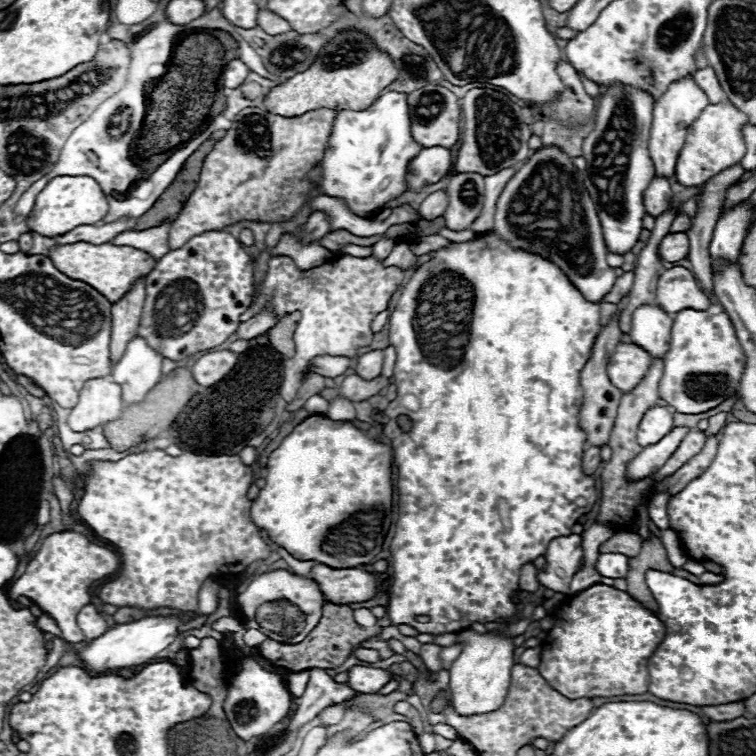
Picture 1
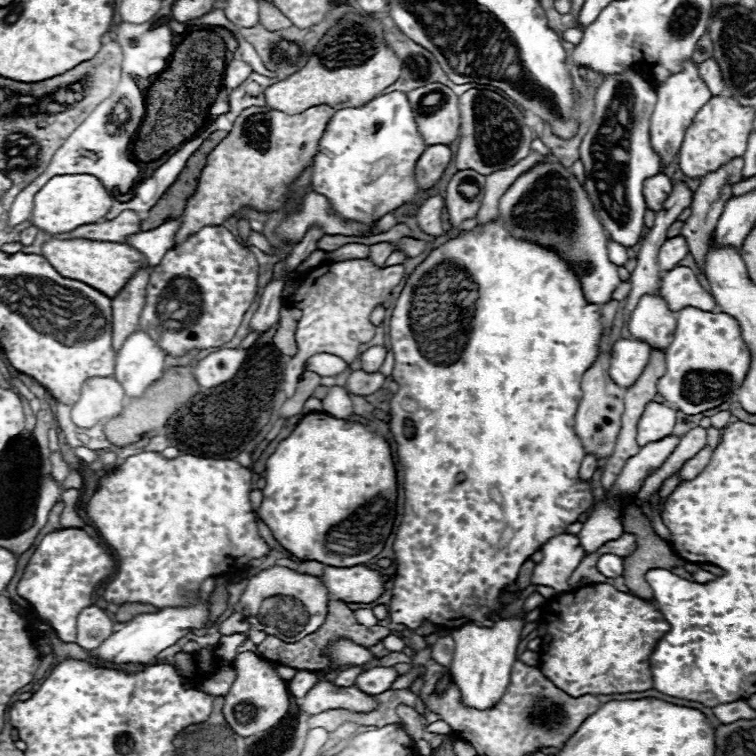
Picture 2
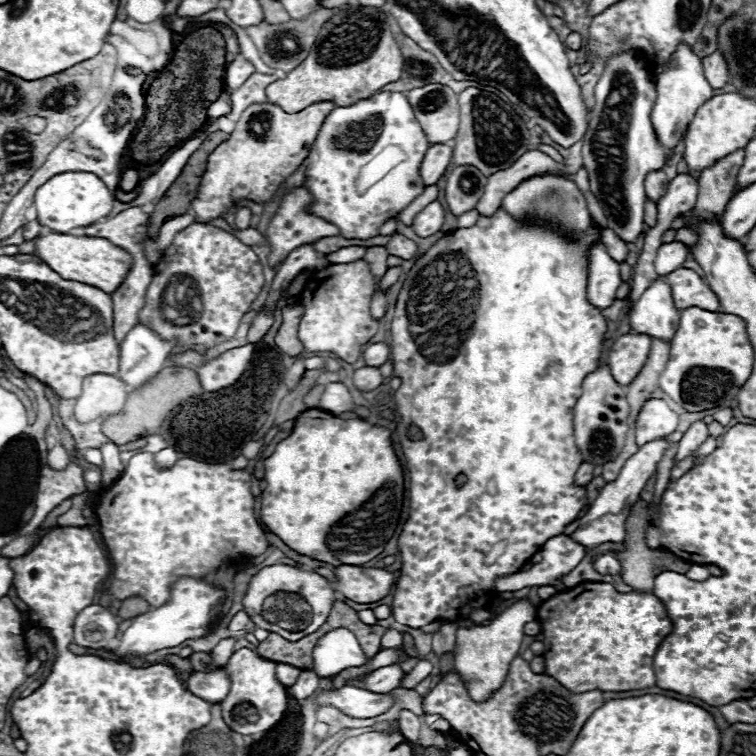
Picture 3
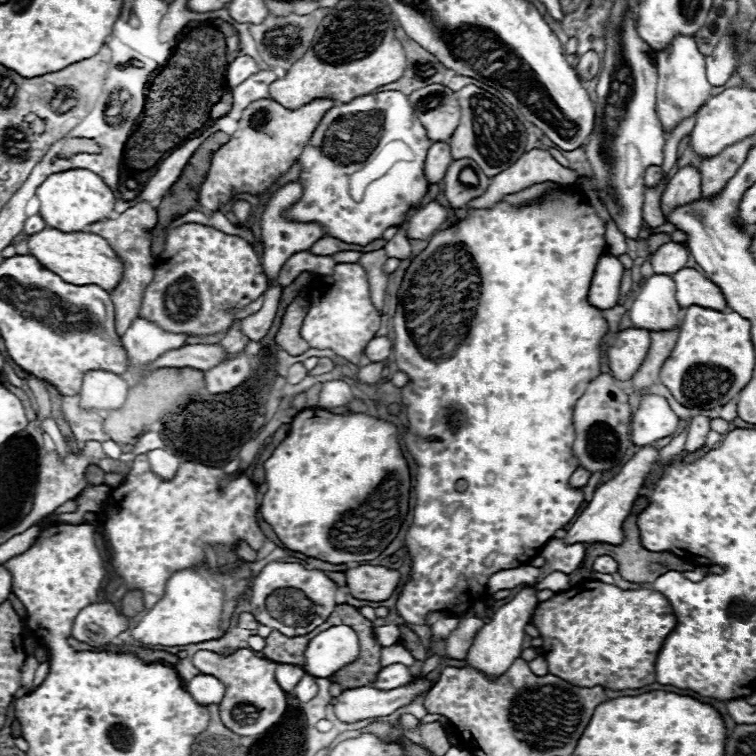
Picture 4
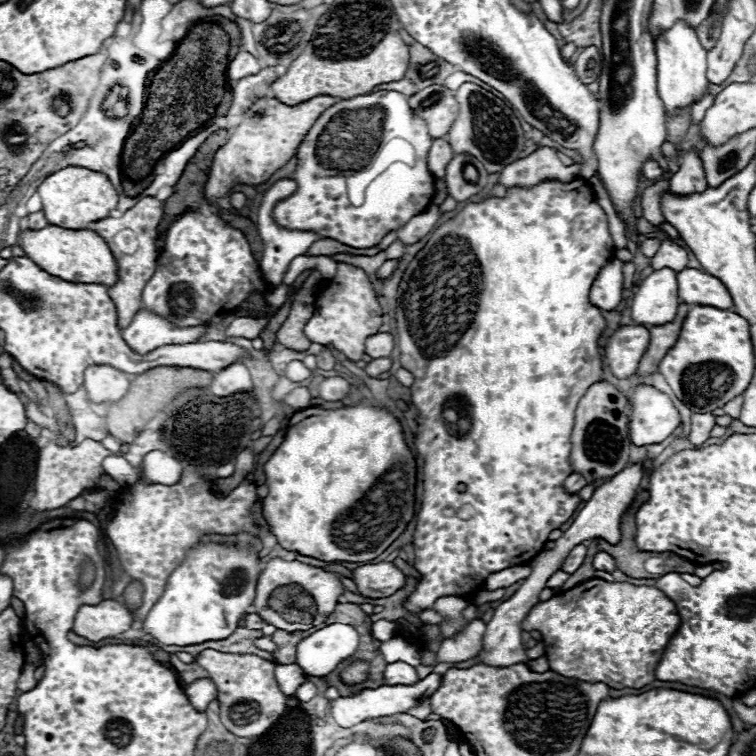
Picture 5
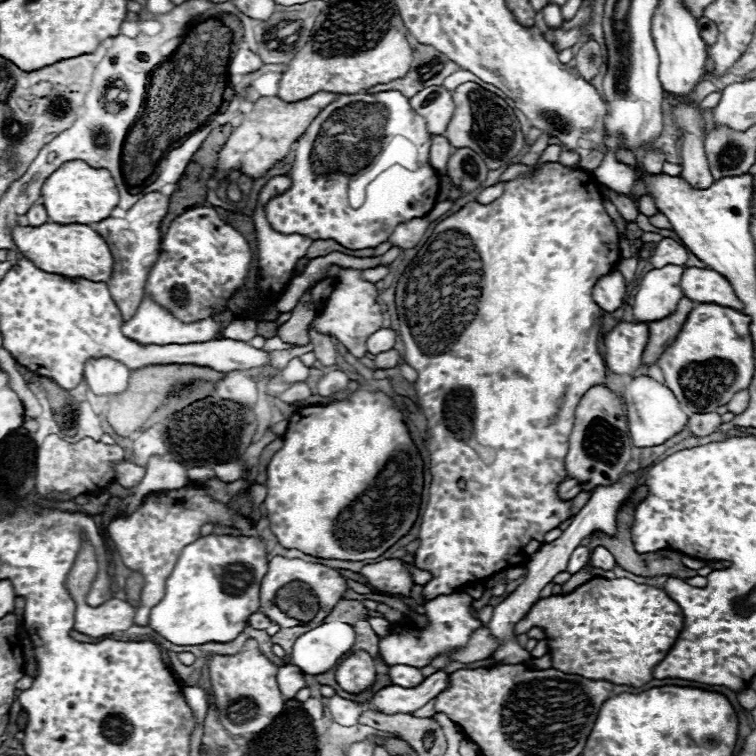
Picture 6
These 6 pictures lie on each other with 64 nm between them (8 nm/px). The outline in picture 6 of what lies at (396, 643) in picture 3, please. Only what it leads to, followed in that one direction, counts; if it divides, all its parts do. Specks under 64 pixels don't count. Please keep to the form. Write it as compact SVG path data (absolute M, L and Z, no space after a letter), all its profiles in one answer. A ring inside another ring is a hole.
M370 618L368 622L370 622L370 626L374 628L374 632L376 632L376 636L378 636L378 638L388 636L388 634L390 634L390 630L392 630L392 624L390 624L386 618Z

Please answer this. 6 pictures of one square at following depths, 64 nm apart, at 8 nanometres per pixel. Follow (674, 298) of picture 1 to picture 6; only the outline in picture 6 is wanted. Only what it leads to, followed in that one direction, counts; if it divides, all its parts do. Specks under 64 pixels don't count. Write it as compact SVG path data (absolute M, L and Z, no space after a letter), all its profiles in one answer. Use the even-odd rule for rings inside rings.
M686 268L682 274L682 294L700 304L726 304L726 308L742 310L730 282L708 268Z

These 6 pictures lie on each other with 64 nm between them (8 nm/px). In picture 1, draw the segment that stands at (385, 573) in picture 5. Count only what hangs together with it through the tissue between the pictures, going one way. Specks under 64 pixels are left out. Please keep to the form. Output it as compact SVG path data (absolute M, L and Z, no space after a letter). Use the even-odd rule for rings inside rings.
M326 564L312 566L312 580L318 580L322 596L330 604L349 605L352 602L370 600L376 592L376 580L372 574L360 568L330 568Z

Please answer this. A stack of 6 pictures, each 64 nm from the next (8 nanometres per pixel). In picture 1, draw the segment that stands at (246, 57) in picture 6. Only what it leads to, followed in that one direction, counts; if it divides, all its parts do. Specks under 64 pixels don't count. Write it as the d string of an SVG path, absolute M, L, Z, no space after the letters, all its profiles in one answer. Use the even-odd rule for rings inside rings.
M236 58L236 60L228 62L224 72L222 72L222 86L224 88L238 88L246 80L248 72L250 70L248 70L248 66L242 60Z

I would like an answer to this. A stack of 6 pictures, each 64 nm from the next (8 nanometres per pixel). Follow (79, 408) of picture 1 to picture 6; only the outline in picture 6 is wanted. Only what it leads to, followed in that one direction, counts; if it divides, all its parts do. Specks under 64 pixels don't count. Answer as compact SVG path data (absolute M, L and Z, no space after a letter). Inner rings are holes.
M110 358L88 360L84 368L84 380L96 396L116 396L124 392L128 388L128 378L130 370Z

